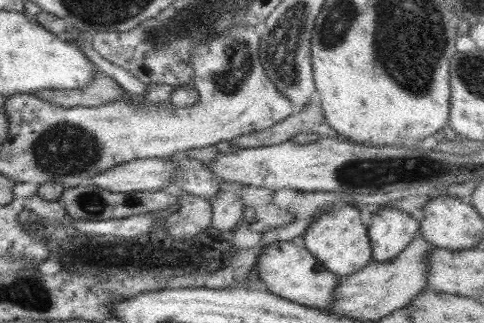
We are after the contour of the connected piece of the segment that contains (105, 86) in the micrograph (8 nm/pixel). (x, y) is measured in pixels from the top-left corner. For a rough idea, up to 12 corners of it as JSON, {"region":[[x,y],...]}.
{"region":[[99,72],[83,87],[31,94],[63,107],[120,101],[126,91]]}

